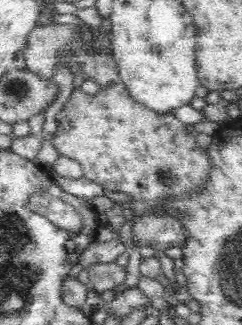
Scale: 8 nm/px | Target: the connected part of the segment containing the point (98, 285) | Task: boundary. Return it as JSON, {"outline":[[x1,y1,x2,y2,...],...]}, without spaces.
{"outline":[[117,263,94,264,83,269,76,278,87,287,87,290,94,290,101,294,105,290,111,290,123,283,125,274,125,268]]}

